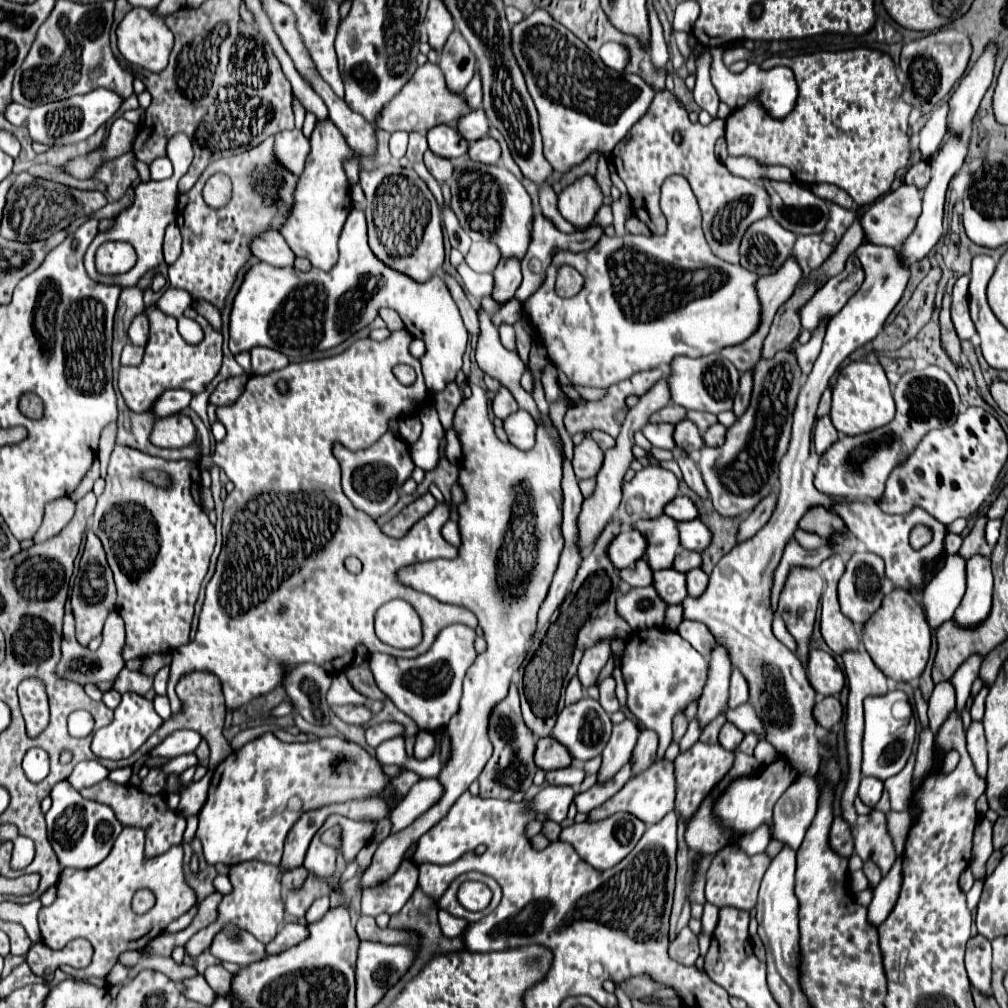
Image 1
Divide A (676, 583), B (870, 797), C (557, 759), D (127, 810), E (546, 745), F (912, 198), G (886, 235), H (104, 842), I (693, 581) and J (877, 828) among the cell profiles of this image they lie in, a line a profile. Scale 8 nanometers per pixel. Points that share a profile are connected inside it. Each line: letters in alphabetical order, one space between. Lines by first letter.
A
B
C E
D
F G
H
I
J

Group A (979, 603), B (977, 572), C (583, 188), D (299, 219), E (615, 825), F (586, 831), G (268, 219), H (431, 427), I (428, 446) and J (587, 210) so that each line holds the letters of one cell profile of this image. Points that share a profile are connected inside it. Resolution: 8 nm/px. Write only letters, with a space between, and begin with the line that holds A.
A B
C J
D
E F
G
H I

